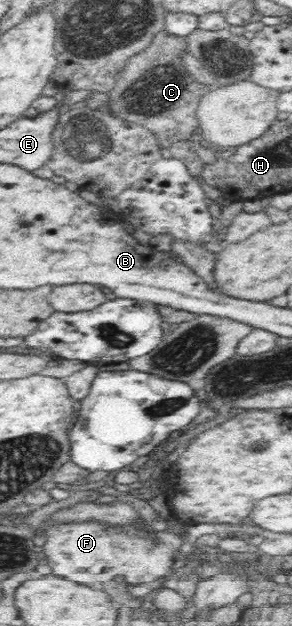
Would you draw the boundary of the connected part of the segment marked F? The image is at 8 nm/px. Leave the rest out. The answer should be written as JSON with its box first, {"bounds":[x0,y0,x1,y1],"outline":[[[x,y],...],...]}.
{"bounds":[40,522,182,585],"outline":[[[77,522],[68,523],[67,525],[50,525],[47,531],[45,543],[43,543],[40,553],[41,559],[47,563],[53,571],[53,575],[59,575],[61,578],[68,578],[75,583],[83,585],[93,585],[93,583],[105,583],[117,576],[123,576],[124,581],[131,585],[141,585],[151,582],[162,582],[172,573],[172,567],[175,555],[182,544],[182,539],[172,531],[163,530],[155,532],[154,537],[159,542],[153,544],[151,536],[143,536],[139,528],[111,528],[103,526],[99,522]]]}

